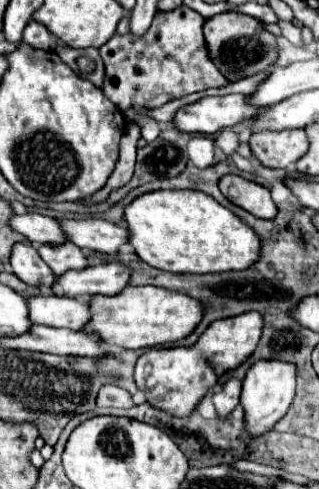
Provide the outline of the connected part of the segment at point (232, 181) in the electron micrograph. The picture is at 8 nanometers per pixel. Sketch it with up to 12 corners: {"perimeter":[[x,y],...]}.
{"perimeter":[[223,175],[219,189],[259,219],[277,207],[269,189],[239,175]]}

